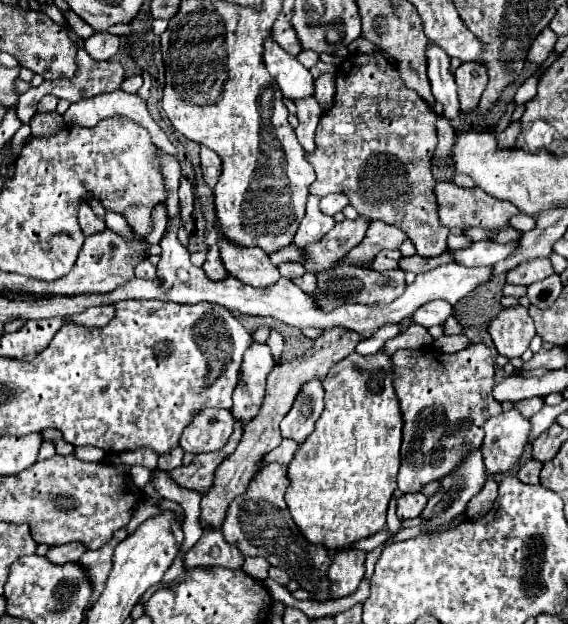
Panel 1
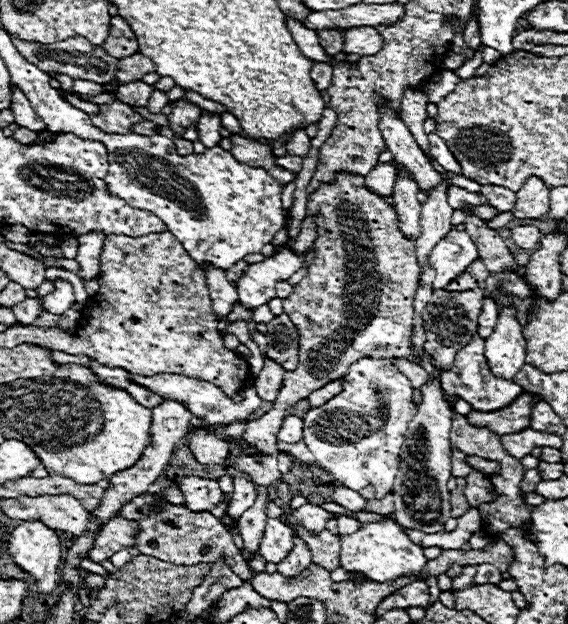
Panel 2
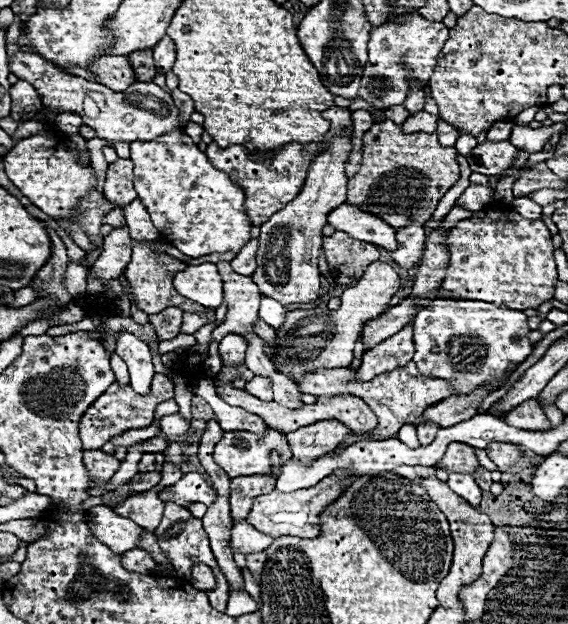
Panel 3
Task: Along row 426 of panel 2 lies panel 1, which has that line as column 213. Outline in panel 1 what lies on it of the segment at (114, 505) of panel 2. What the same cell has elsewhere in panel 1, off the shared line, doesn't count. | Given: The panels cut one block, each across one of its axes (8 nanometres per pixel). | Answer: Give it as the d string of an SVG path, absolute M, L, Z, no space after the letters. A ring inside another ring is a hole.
M202 146L200 150L200 160L202 160L202 174L204 174L204 182L214 188L218 178L220 178L220 172L222 172L222 160L218 158L218 154L206 146Z

